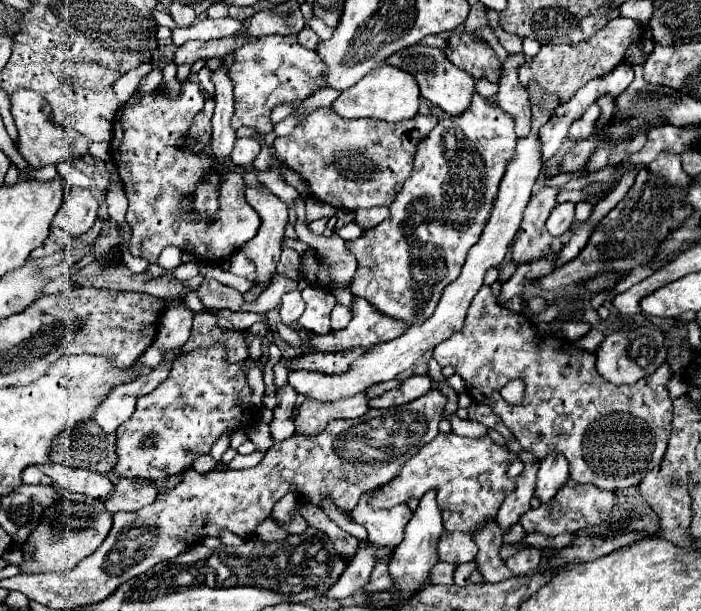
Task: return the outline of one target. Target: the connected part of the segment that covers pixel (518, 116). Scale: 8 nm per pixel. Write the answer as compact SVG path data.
M523 53L509 55L505 59L499 81L499 95L497 95L499 107L511 113L515 119L517 137L525 137L531 131L531 107L529 107L527 89L521 85L517 77L517 67L521 67L521 63L525 63Z

